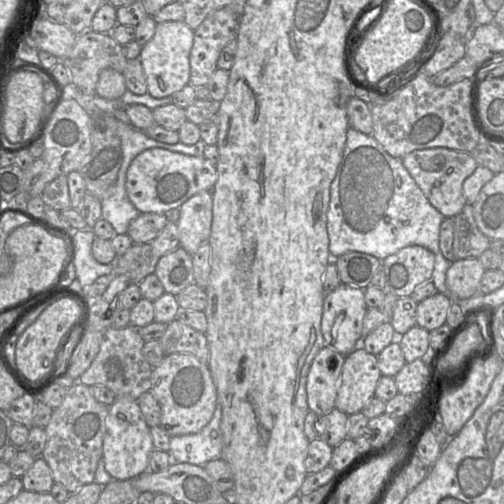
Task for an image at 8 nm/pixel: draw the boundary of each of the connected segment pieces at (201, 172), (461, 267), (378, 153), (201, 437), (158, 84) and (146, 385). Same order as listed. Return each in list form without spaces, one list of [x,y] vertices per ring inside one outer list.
[[[150,148],[138,154],[130,163],[125,187],[128,198],[140,213],[166,213],[179,208],[198,192],[211,190],[216,181],[216,166],[204,157]]]
[[[466,258],[451,262],[446,272],[446,286],[451,299],[466,299],[477,294],[486,269],[478,258]]]
[[[348,128],[342,160],[330,186],[327,232],[332,256],[357,251],[383,261],[412,245],[422,246],[434,255],[442,253],[439,232],[444,218],[418,187],[402,159],[391,156],[372,135]]]
[[[217,404],[212,419],[201,431],[171,437],[168,451],[171,460],[200,465],[220,458],[223,447],[221,419],[222,407]]]
[[[179,21],[157,23],[154,36],[142,46],[139,59],[146,77],[148,94],[153,98],[169,97],[189,83],[189,57],[194,41],[194,31]]]
[[[128,325],[125,328],[107,328],[103,332],[100,350],[89,368],[79,377],[79,382],[87,386],[104,385],[115,396],[129,395],[139,398],[151,387],[151,374],[154,369],[142,353],[145,341],[138,332],[139,328]]]

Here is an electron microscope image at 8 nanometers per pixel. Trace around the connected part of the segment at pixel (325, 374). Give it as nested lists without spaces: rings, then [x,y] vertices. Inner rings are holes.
[[[324,346],[311,364],[306,384],[307,401],[309,410],[318,416],[335,408],[345,357],[337,350]]]

